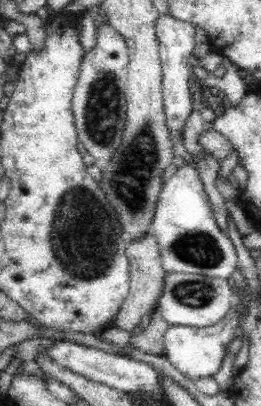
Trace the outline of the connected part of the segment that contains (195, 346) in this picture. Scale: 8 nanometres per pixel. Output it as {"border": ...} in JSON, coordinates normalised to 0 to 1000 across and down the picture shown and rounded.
{"border":[[[885,761],[854,791],[831,800],[785,805],[785,810],[739,810],[739,805],[648,805],[632,820],[632,879],[663,894],[678,914],[693,914],[732,938],[755,938],[762,929],[816,929],[854,889],[862,860],[893,835],[893,820],[916,810],[916,771],[908,761]]]}

